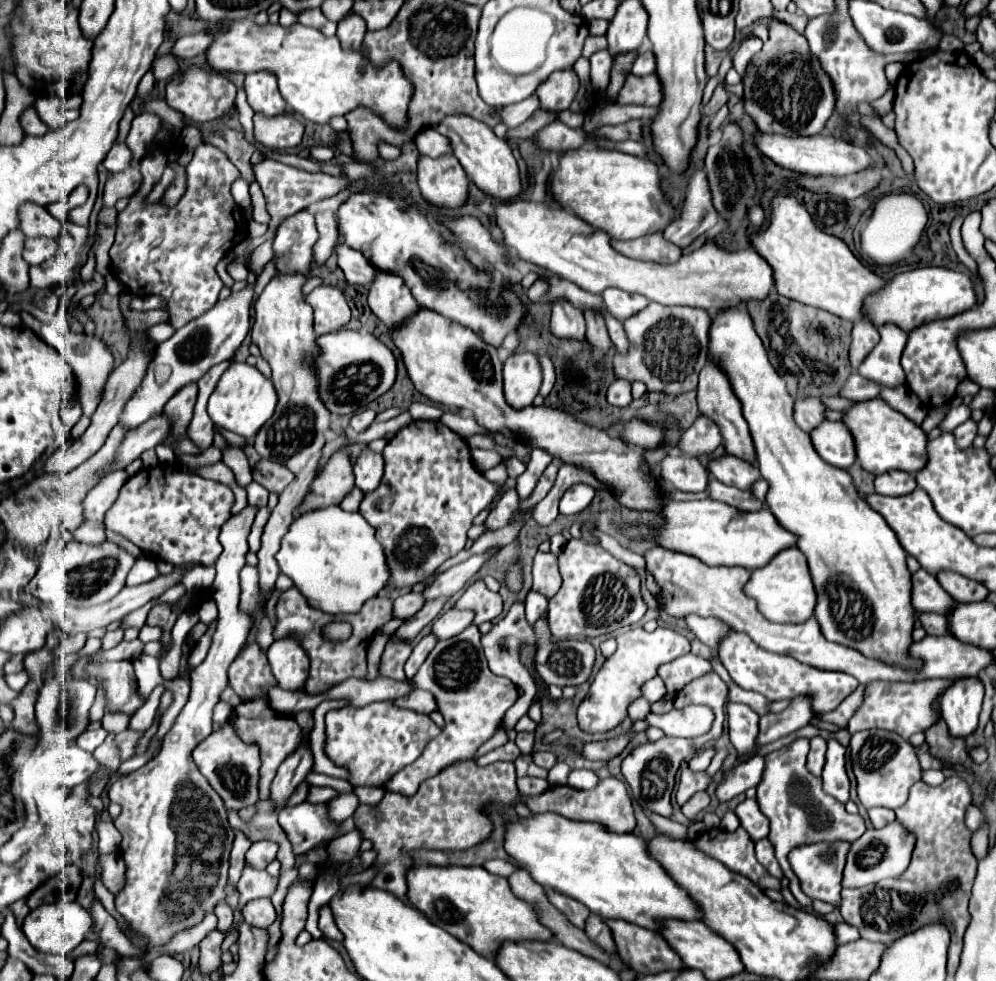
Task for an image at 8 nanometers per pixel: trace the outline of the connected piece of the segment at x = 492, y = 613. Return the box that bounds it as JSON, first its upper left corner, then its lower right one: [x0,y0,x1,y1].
[454,580,502,626]

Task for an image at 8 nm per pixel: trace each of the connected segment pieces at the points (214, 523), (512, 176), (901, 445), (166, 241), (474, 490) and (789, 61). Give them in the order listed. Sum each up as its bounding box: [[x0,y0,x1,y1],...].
[[104,462,234,566],[434,116,522,202],[844,398,928,476],[110,126,248,328],[360,420,498,588],[744,22,834,136]]

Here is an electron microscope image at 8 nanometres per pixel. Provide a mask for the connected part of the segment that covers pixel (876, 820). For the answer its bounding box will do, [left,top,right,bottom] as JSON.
[868,808,896,828]

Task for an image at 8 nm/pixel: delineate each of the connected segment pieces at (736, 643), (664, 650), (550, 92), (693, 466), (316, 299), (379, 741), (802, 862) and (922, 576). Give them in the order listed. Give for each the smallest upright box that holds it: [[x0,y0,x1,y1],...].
[[718,630,858,714],[578,626,690,732],[536,70,580,114],[660,454,708,492],[306,286,350,336],[326,702,440,786],[790,842,850,904],[912,568,956,616]]

